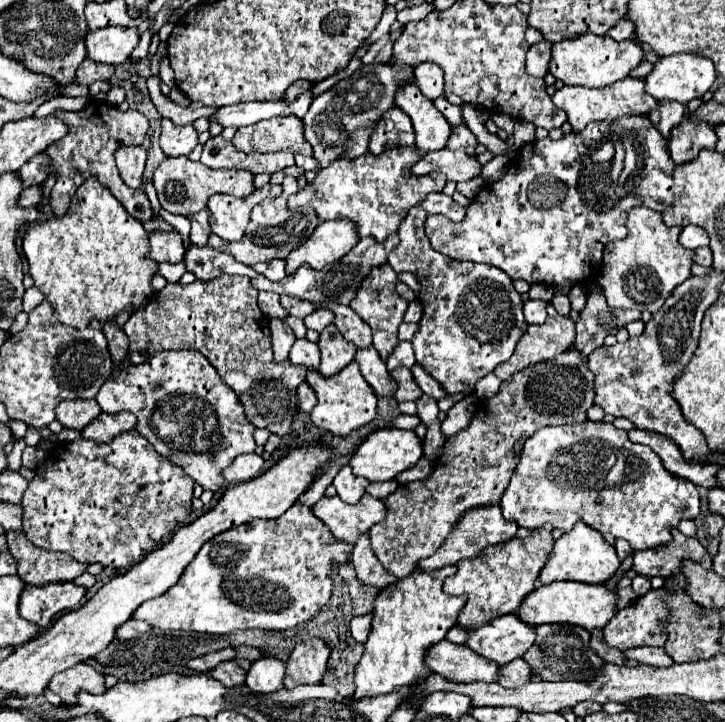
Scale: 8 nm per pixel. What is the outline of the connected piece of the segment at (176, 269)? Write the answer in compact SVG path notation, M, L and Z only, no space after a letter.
M184 261L177 264L161 263L159 264L158 272L167 280L169 283L178 282L181 276L186 272L186 266Z

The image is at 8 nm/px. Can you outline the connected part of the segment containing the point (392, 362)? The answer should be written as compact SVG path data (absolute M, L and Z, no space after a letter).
M400 342L396 346L396 350L386 360L386 366L388 366L390 372L394 368L398 368L398 366L408 366L410 368L412 364L416 364L416 360L414 360L414 350L412 350L412 344L410 342Z

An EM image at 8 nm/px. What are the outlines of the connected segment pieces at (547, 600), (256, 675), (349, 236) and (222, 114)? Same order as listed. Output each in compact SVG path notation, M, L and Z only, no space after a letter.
M582 582L544 584L544 586L536 586L536 592L528 594L528 598L524 598L524 604L520 604L518 614L530 626L558 622L558 624L576 624L586 630L604 628L606 622L616 614L616 592L608 590L602 584L598 584L598 586L582 584Z
M264 654L264 658L252 662L250 670L246 672L246 686L254 692L254 694L270 694L270 692L278 692L284 688L282 680L284 680L284 672L286 666L284 662L280 662L274 656Z
M348 220L320 222L312 236L286 258L286 274L294 274L300 266L322 270L326 264L338 262L360 240L356 224Z
M306 90L294 102L288 102L282 98L280 102L230 104L230 106L222 106L216 112L216 118L224 128L226 126L234 126L234 128L250 126L250 124L274 118L274 116L298 116L298 118L302 118L308 112L312 100L314 100L312 90Z

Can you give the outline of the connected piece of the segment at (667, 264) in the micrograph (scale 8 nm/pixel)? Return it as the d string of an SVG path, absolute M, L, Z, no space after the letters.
M636 206L628 212L626 220L628 236L624 240L610 242L604 248L600 280L604 296L612 308L632 308L638 312L658 312L670 292L690 278L690 266L694 252L678 244L680 228L668 228L662 222L662 214L650 208Z

